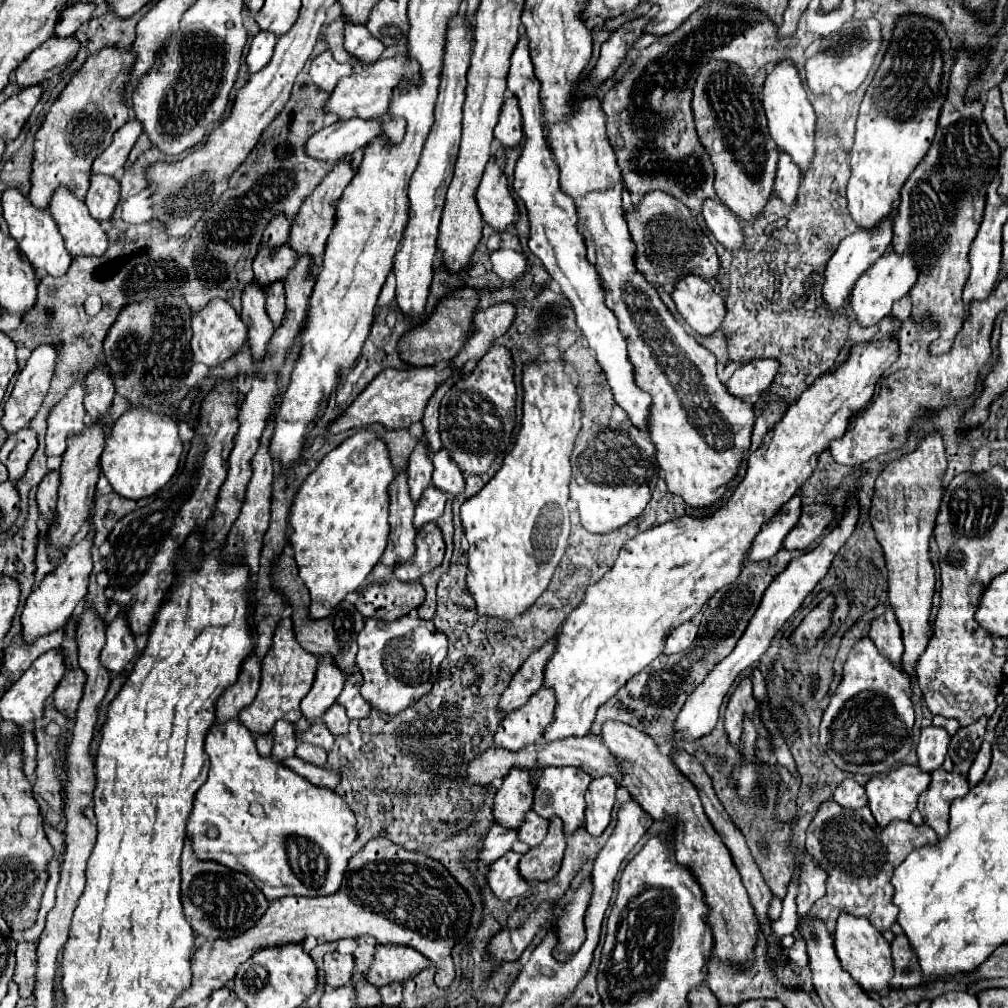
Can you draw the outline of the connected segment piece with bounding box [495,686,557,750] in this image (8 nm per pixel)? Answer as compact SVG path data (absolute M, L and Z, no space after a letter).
M539 688L525 706L509 712L495 734L495 746L521 750L527 744L543 740L545 728L553 722L557 698L553 688Z

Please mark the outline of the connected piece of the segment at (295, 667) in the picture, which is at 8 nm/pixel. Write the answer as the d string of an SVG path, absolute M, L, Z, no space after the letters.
M291 618L281 620L275 630L275 636L273 636L273 648L263 658L261 686L259 686L257 698L255 698L253 706L241 710L241 724L245 724L245 728L255 736L267 734L273 728L273 724L281 718L295 724L301 718L301 710L299 710L301 698L311 690L317 666L319 666L319 658L305 652L299 646L299 642L295 640Z

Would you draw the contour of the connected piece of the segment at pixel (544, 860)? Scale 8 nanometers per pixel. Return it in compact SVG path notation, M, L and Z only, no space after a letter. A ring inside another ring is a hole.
M553 816L549 820L549 832L545 840L531 848L519 862L519 872L525 880L551 880L563 862L563 854L567 848L567 836L563 832L563 822Z

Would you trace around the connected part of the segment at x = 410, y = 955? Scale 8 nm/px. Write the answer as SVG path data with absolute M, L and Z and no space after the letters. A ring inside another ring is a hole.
M377 946L375 960L367 972L367 980L377 988L391 982L407 982L421 970L429 966L429 960L423 954L409 946Z

